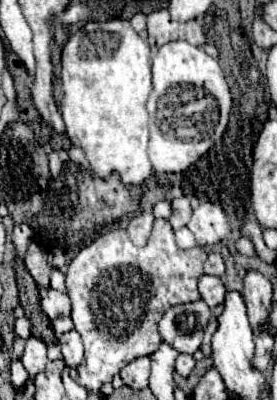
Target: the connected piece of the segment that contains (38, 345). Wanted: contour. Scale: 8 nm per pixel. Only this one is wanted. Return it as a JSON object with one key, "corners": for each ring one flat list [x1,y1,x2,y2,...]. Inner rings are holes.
{"corners":[[30,337,28,341,26,341,26,347,24,347,24,353,22,353,22,365,26,367,26,371,28,371,28,375,36,375,36,373,40,373,44,367,46,367,46,363,48,363,48,357,46,357,46,343,42,341,42,339,38,339,38,337]]}

